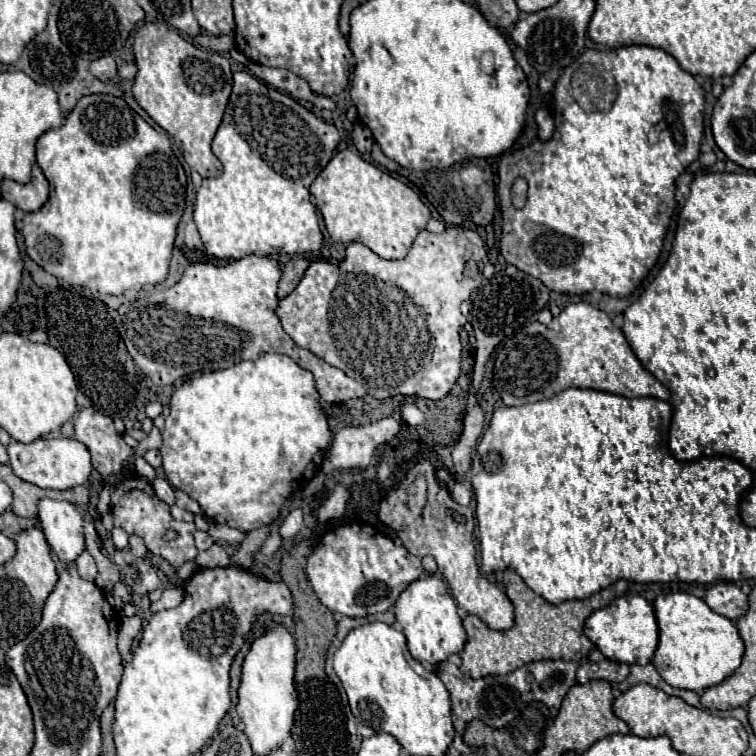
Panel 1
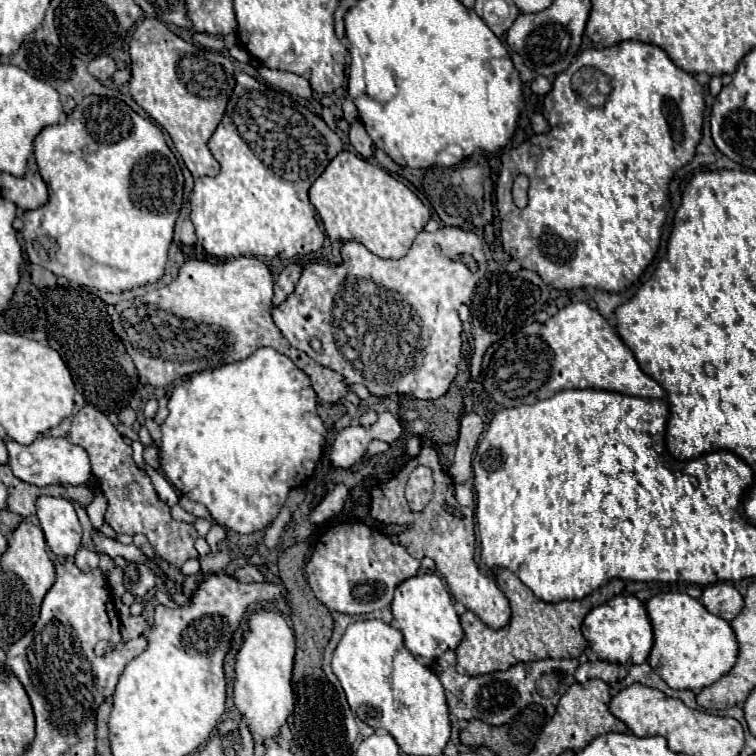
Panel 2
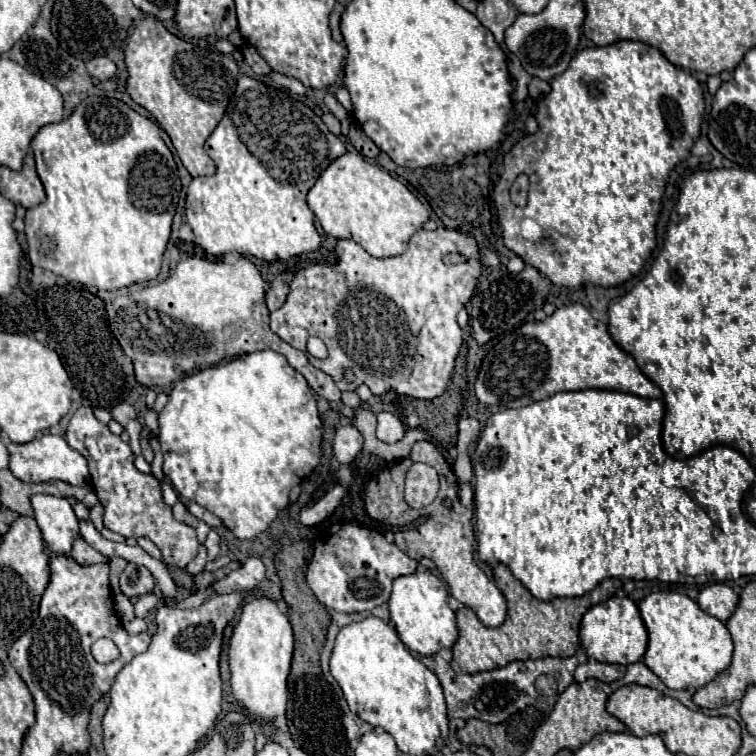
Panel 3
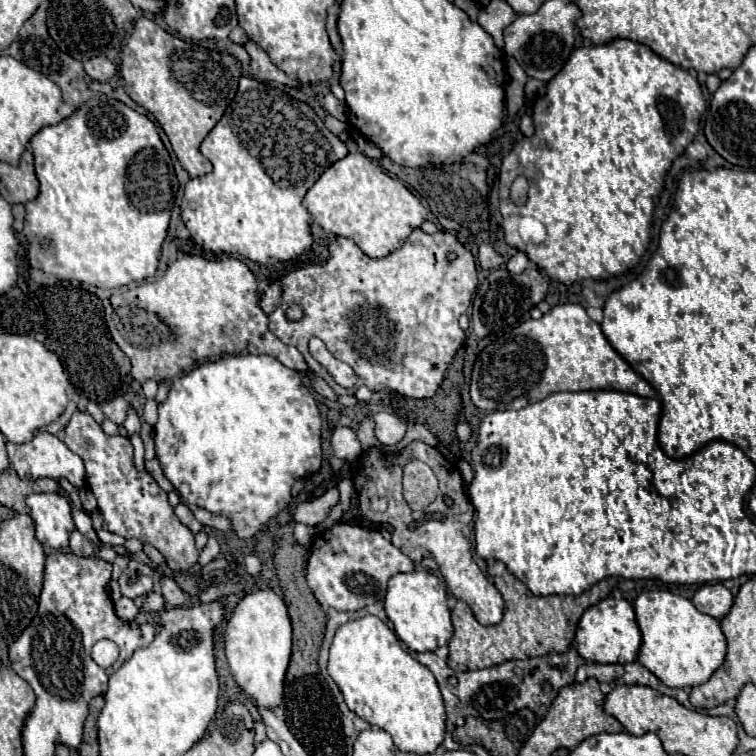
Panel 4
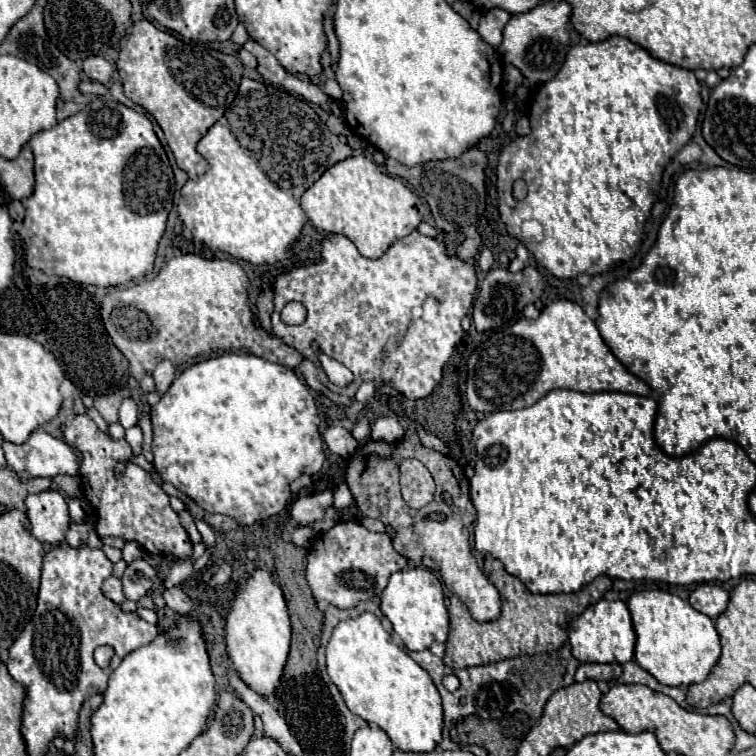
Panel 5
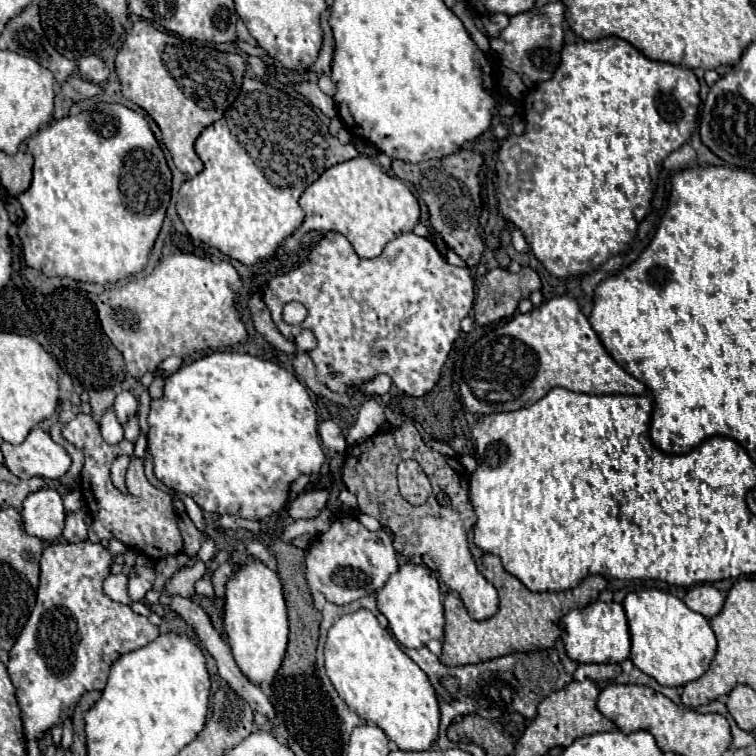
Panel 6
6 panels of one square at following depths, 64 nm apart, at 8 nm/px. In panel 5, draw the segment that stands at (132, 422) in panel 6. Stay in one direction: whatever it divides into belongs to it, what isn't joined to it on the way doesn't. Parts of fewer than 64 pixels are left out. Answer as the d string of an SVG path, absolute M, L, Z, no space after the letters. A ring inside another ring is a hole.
M138 424L126 430L126 440L130 442L130 446L132 446L134 454L138 454L138 452L142 450L142 430L140 430L140 426L138 426Z

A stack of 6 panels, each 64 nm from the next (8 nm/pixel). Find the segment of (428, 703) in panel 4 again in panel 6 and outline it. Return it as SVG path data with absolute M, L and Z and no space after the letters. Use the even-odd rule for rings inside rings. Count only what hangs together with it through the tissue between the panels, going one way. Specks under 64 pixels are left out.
M360 608L338 618L328 630L324 656L326 674L350 710L380 726L400 750L428 750L432 746L440 724L434 688L370 610Z

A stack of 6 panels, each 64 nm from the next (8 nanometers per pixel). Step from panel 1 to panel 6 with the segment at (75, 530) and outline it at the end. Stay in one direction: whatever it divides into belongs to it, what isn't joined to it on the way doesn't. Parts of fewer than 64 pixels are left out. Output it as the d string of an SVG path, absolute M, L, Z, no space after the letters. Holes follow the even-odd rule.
M42 488L38 492L32 492L24 500L22 520L28 534L38 536L46 542L54 542L60 538L64 528L64 506L62 498L52 488Z

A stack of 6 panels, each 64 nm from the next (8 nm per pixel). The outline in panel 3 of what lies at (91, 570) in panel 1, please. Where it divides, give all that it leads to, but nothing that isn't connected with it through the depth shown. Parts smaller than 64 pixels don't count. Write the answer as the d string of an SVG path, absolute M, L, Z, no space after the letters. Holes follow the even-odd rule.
M76 536L74 538L74 544L72 544L72 558L78 562L78 564L98 564L98 562L106 562L106 556L100 554L98 550L94 550L82 536Z

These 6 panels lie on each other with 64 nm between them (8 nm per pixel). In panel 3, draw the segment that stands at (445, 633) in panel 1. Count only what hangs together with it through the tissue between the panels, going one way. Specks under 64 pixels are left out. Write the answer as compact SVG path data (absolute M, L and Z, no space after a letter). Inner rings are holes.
M414 572L396 578L392 584L388 608L390 620L394 622L400 640L420 656L436 654L442 648L452 648L458 638L454 612L448 606L448 586L432 572Z

